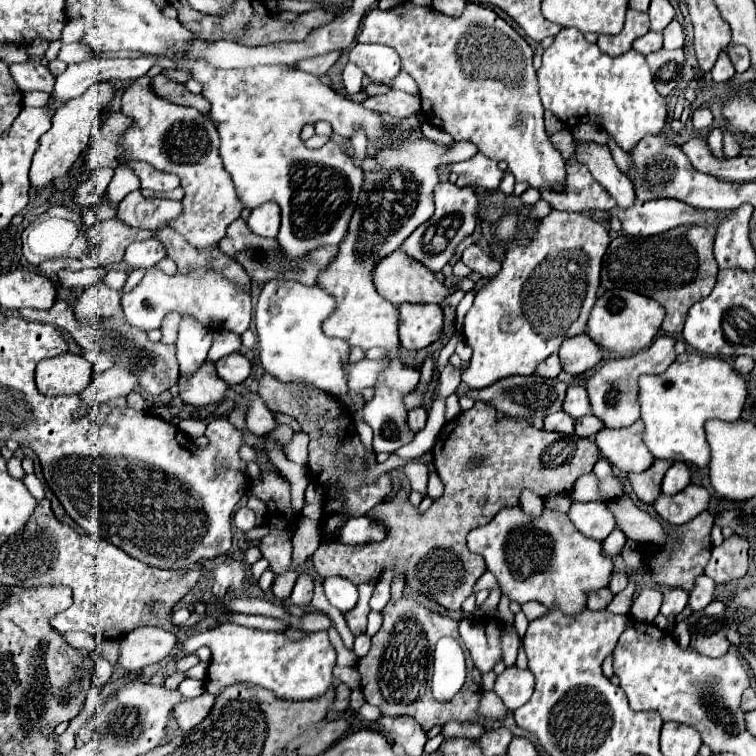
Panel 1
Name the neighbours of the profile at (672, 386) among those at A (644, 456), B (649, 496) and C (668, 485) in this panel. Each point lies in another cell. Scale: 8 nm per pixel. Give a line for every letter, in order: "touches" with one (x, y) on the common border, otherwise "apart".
A: touches (644, 441)
B: touches (665, 459)
C: touches (684, 462)

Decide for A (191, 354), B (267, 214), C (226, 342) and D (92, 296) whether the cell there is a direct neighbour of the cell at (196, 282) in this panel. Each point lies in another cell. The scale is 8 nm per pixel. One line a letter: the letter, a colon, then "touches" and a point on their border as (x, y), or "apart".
A: touches (197, 320)
B: apart
C: touches (227, 330)
D: touches (120, 304)

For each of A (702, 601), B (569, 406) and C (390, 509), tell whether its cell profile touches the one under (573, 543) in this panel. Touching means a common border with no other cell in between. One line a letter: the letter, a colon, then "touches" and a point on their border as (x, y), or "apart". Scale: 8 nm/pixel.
A: apart
B: apart
C: touches (481, 526)

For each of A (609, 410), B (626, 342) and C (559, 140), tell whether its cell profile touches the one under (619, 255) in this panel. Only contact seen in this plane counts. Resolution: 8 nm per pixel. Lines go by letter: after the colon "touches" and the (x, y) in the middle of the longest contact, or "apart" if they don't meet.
A: touches (668, 334)
B: touches (646, 296)
C: apart

